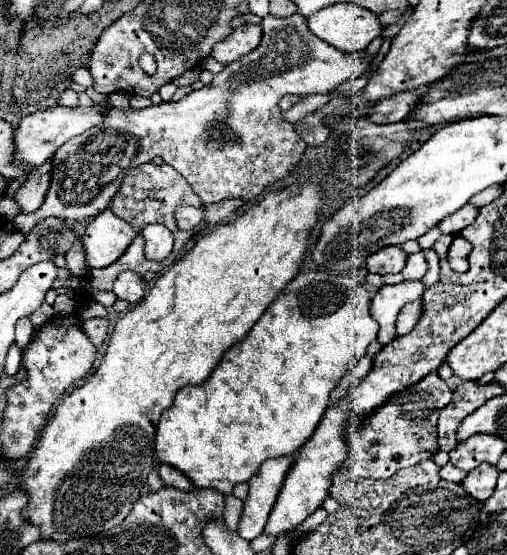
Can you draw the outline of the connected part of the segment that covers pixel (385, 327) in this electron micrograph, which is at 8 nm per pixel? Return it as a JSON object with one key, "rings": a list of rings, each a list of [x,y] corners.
{"rings":[[[399,282],[393,286],[381,286],[371,300],[371,316],[379,322],[379,336],[381,344],[389,344],[395,338],[395,320],[399,310],[413,300],[423,296],[425,288],[421,282]]]}

